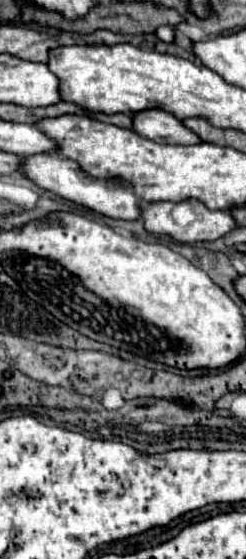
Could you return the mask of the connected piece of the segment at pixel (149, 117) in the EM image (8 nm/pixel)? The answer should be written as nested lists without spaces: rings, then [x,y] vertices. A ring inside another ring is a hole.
[[[138,112],[134,120],[134,130],[148,140],[162,144],[200,144],[202,138],[184,126],[182,120],[170,116],[170,112]]]

